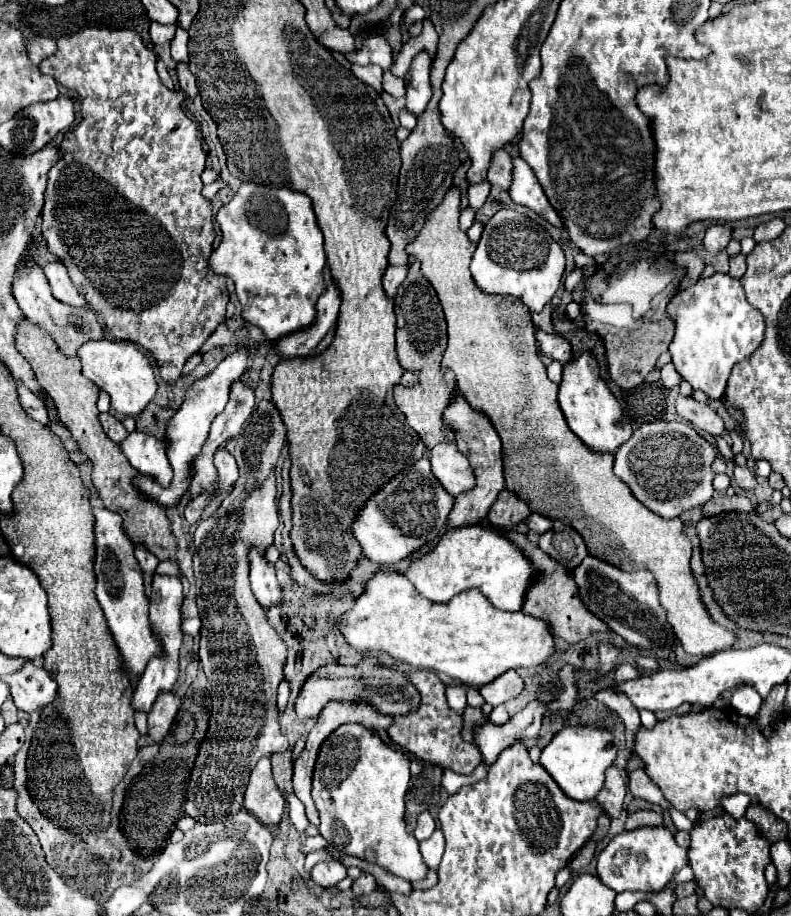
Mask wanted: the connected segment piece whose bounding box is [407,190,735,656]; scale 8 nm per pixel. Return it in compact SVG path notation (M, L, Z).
M449 190L445 200L437 206L437 212L429 216L425 228L407 246L407 252L421 262L421 274L435 288L439 302L447 320L447 336L449 344L443 356L443 368L451 368L457 380L457 388L473 400L473 408L481 408L493 422L501 442L503 442L503 472L507 490L515 492L521 500L525 500L531 512L537 512L551 522L563 522L581 532L589 554L599 560L605 560L619 570L637 572L651 570L655 584L659 588L659 604L667 614L667 622L673 628L675 638L683 644L683 650L691 656L715 654L727 650L735 636L733 632L717 626L705 612L697 584L691 576L689 556L691 542L685 538L681 518L661 520L653 516L647 508L641 508L641 502L631 496L629 488L613 474L613 454L609 452L593 452L589 446L581 444L577 436L573 436L571 428L565 424L565 416L561 408L557 408L557 392L559 386L547 378L545 366L537 352L535 326L531 322L531 312L521 304L521 300L513 300L511 296L491 296L473 284L469 264L476 245L469 242L467 234L459 230L459 192Z

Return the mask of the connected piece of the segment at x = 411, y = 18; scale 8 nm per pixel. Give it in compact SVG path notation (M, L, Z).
M419 5L412 6L406 12L402 26L406 31L408 31L408 29L411 27L411 25L414 22L423 20L425 16L426 16L426 12L421 6Z

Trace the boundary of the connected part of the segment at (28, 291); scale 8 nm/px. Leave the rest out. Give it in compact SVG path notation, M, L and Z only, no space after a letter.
M27 256L19 260L17 270L13 274L13 298L17 300L21 312L27 316L27 320L39 328L43 328L57 344L57 348L65 354L65 356L73 356L77 352L77 348L81 344L85 344L85 340L99 340L103 338L103 328L99 324L99 318L95 316L95 312L89 306L81 306L81 308L71 308L61 304L59 300L53 298L49 282L43 274L43 268L37 264L35 258Z

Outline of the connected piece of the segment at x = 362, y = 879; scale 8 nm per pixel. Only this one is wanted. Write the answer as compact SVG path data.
M363 872L353 882L353 888L351 888L353 896L369 896L369 894L373 894L373 890L375 890L375 878L371 874L367 874L367 872Z

